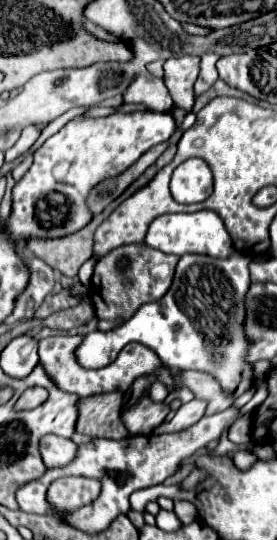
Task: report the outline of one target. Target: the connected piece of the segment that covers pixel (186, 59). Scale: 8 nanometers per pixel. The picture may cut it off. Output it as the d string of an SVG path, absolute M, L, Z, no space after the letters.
M182 55L164 63L164 83L176 107L191 110L195 102L194 83L199 74L199 57Z

